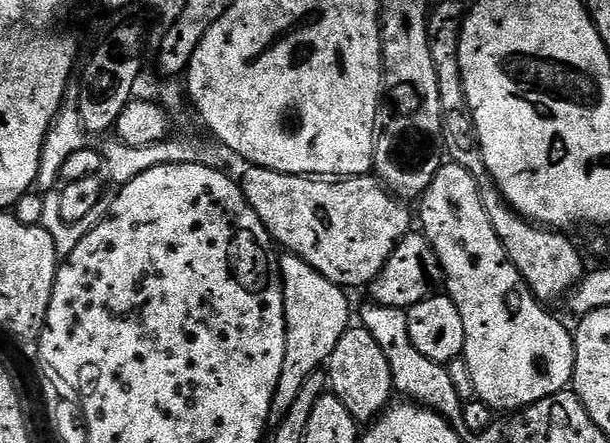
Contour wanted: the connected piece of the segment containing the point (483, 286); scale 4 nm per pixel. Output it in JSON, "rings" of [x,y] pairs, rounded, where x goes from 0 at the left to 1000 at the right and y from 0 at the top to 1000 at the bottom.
{"rings":[[[731,363],[711,397],[710,413],[690,440],[687,463],[689,517],[720,578],[733,668],[746,695],[752,695],[752,713],[759,713],[759,806],[766,831],[772,831],[772,858],[779,858],[780,896],[810,930],[846,930],[928,878],[939,860],[943,813],[934,738],[931,745],[916,720],[905,718],[854,630],[854,616],[831,578],[818,533],[811,533],[805,488],[798,488],[798,470],[792,470],[789,427],[775,391],[751,366]]]}

